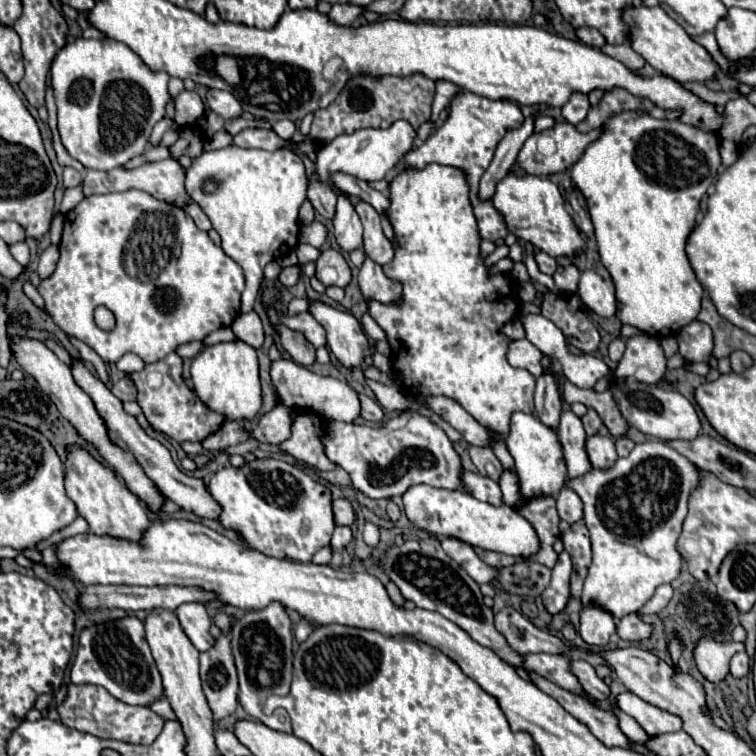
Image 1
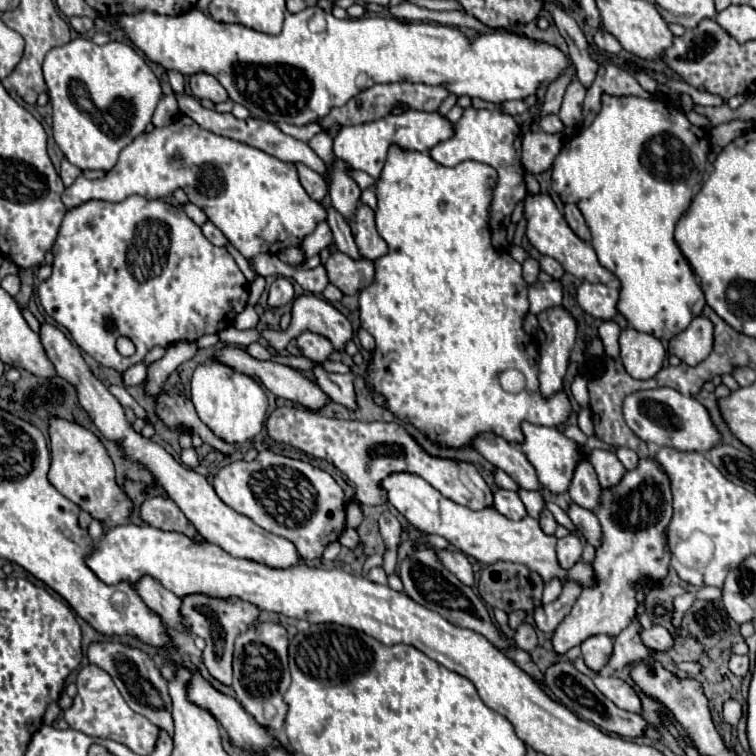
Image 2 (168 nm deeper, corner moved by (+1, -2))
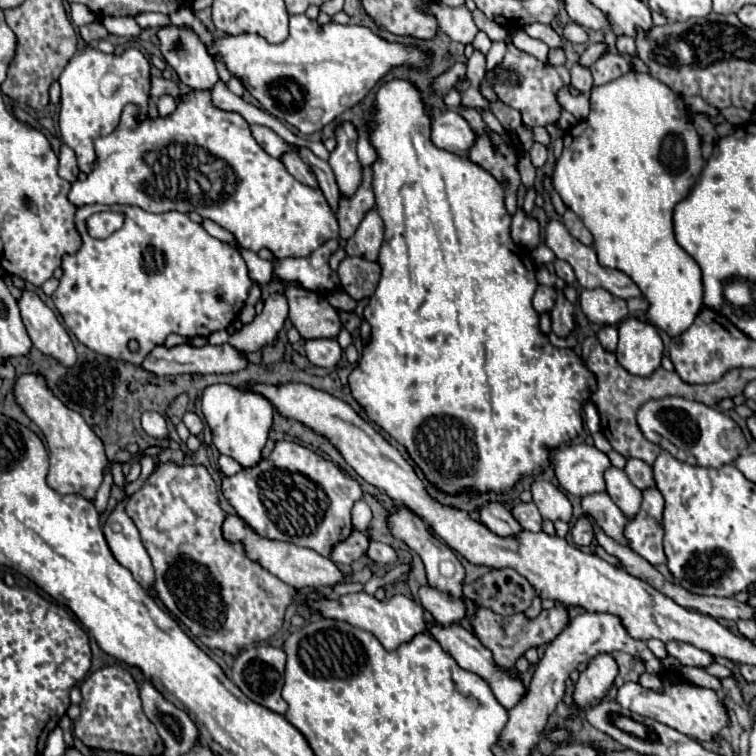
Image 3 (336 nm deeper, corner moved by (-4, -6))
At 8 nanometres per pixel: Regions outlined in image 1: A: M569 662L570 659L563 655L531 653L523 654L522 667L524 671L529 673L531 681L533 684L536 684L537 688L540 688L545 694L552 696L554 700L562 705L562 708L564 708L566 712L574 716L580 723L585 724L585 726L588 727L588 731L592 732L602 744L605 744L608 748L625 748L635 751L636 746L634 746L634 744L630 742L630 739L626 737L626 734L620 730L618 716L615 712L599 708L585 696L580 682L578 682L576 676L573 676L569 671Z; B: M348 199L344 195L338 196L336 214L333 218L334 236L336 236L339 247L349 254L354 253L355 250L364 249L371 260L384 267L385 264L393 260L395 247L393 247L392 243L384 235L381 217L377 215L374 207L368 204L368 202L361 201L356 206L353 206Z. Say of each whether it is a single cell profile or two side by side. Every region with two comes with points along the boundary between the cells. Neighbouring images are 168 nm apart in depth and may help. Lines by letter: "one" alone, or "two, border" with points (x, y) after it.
A: two, border (529, 673), (537, 673), (573, 693), (584, 696)
B: two, border (355, 206), (354, 210), (363, 228), (363, 248)

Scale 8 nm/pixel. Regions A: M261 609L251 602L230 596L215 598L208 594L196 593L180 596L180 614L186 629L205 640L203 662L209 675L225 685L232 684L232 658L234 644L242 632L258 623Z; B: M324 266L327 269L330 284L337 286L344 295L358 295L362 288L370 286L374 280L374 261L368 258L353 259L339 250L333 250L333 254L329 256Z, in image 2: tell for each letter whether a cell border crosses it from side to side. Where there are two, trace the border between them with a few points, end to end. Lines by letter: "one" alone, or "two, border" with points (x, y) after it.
A: one
B: one

